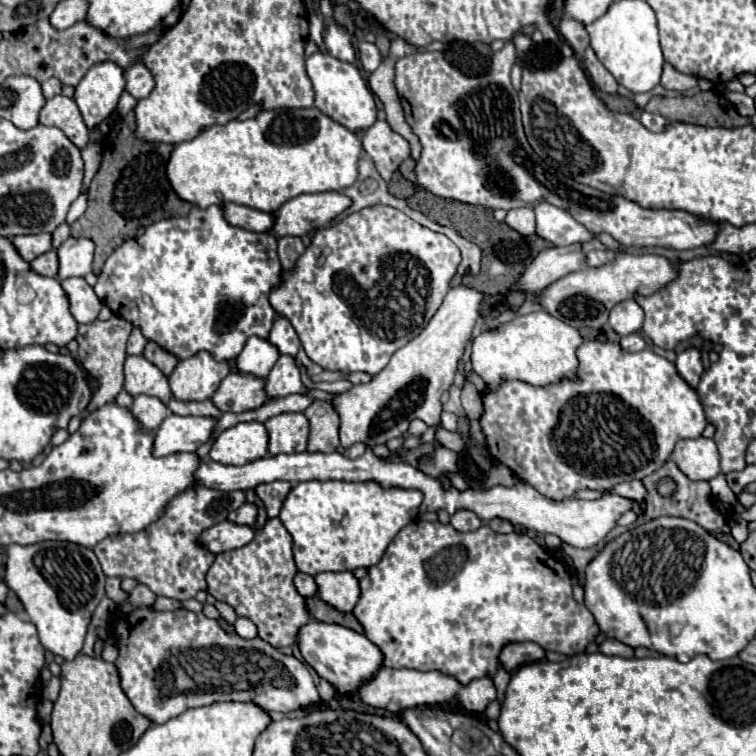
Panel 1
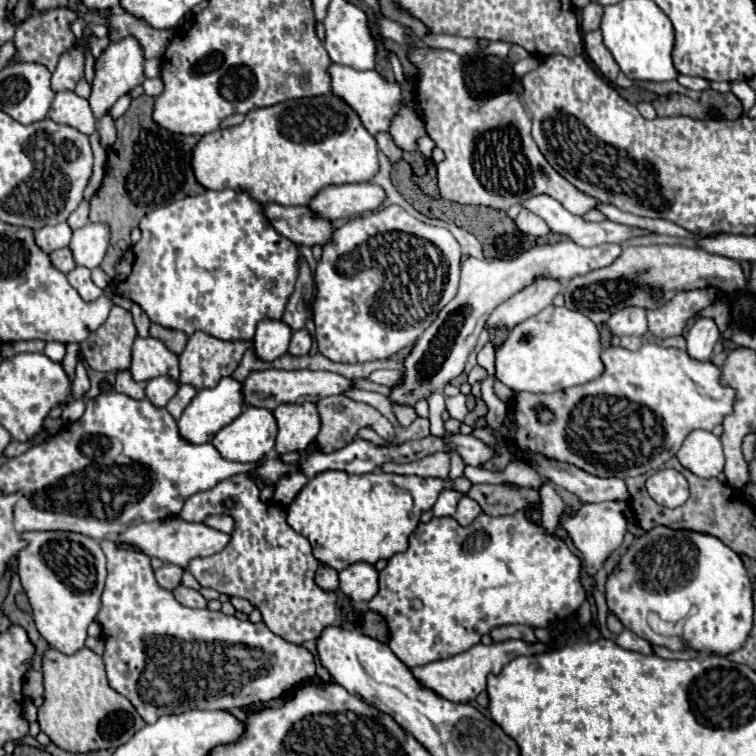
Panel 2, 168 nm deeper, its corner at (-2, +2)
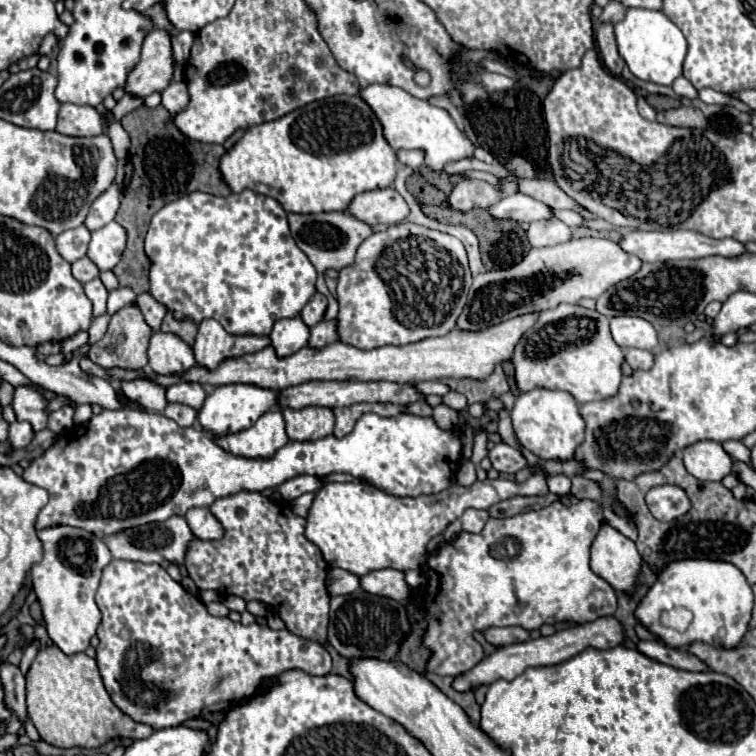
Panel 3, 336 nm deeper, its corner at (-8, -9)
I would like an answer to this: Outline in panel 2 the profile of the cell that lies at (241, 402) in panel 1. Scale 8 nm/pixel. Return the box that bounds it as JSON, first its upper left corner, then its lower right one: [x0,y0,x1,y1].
[242,370,352,410]

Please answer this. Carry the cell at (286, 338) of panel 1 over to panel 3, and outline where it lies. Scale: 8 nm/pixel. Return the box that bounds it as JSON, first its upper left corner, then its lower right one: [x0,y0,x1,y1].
[300,293,328,327]

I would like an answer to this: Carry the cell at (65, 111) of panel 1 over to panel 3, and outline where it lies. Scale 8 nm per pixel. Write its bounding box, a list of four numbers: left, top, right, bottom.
[58,103,104,137]

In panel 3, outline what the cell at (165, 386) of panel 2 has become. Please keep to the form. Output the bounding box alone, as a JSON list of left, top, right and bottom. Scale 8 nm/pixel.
[166,383,206,411]

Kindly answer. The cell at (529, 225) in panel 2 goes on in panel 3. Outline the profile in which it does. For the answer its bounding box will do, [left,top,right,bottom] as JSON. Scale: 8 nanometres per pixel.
[528,219,572,247]

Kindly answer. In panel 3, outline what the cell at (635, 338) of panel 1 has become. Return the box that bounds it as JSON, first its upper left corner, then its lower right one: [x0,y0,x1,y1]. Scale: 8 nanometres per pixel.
[626,349,654,371]

